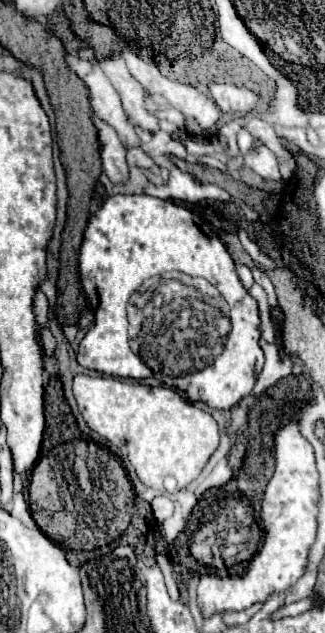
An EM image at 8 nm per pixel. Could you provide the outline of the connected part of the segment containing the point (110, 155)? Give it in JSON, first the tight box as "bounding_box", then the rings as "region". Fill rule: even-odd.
{"bounding_box":[93,114,129,182],"region":[[[93,114],[93,122],[97,128],[97,136],[99,136],[99,154],[101,154],[101,164],[105,174],[113,180],[113,182],[125,182],[129,178],[129,168],[125,162],[125,146],[121,144],[117,132],[113,126],[109,126],[105,120],[101,120],[97,114]]]}

